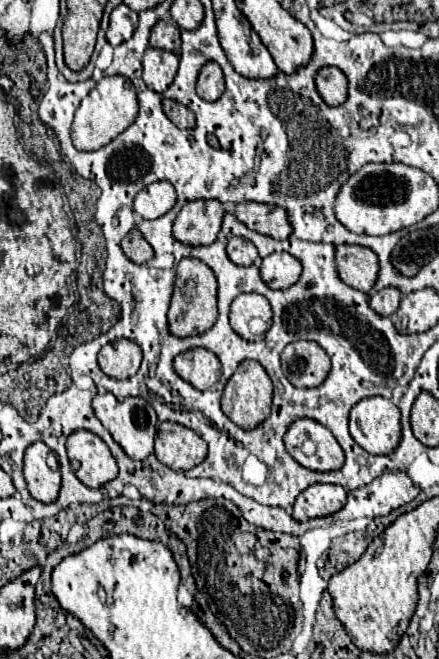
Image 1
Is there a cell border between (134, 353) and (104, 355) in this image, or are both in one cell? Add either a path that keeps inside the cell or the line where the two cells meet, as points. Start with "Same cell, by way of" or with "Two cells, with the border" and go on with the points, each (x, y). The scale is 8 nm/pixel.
Same cell, by way of (119, 356)

